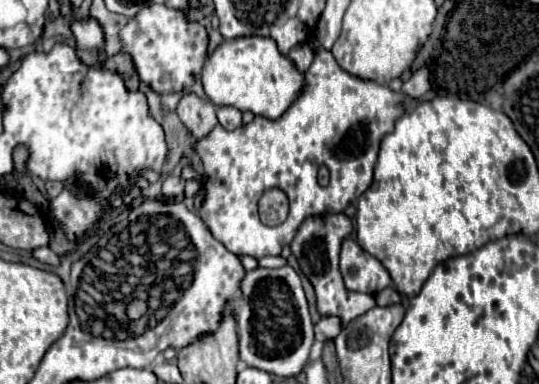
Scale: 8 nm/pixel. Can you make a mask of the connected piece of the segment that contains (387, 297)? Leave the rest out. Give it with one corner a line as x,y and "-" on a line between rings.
385,287
381,293
375,295
375,299
377,299
377,305
381,305
381,307
393,305
393,303
399,303
401,301
401,297
397,295
397,291
391,289
391,287

